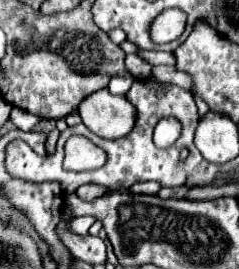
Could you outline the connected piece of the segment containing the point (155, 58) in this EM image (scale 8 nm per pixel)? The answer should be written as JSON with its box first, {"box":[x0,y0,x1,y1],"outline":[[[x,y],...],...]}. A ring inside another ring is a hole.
{"box":[141,51,175,65],"outline":[[[141,51],[141,57],[153,65],[175,65],[173,53],[161,53],[161,51]]]}

